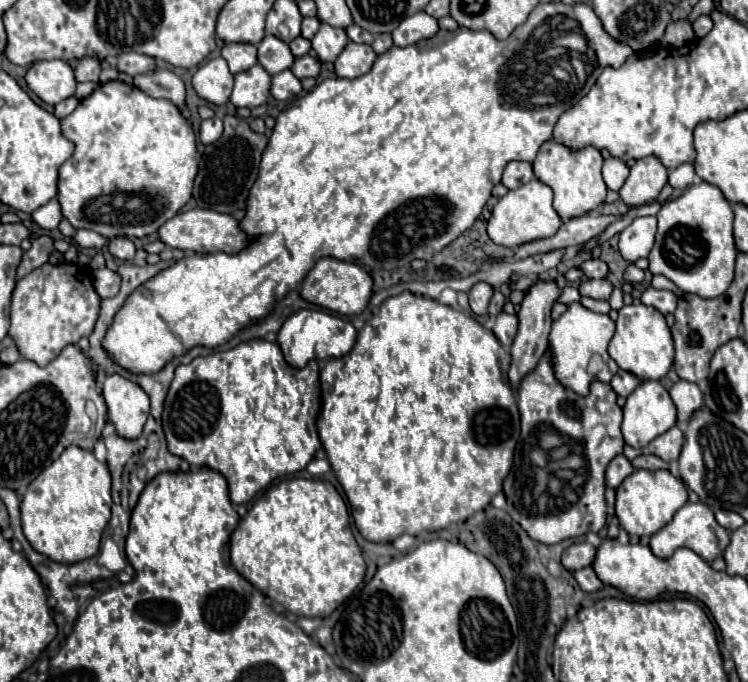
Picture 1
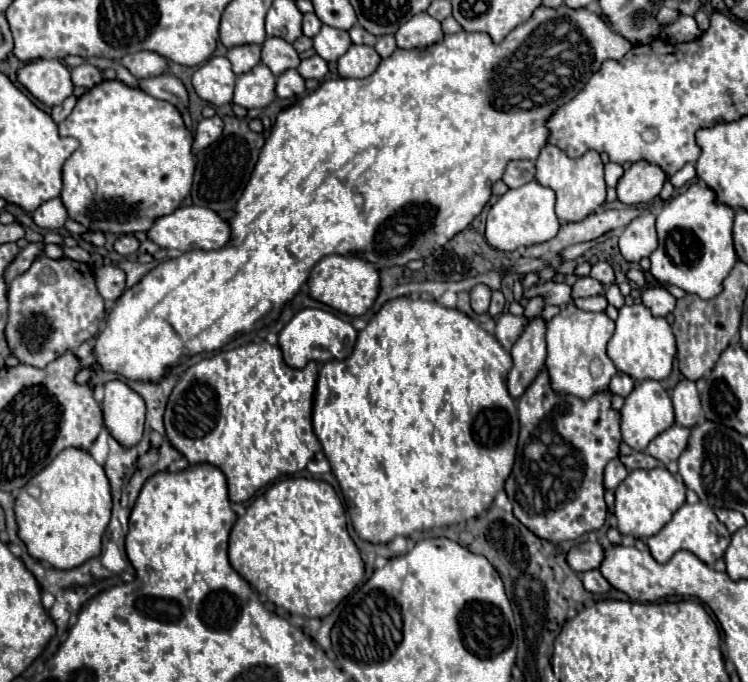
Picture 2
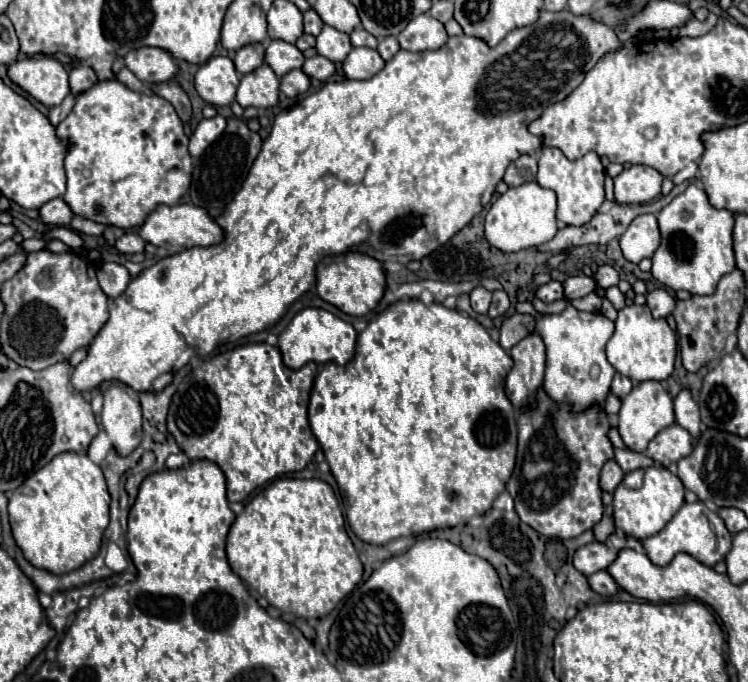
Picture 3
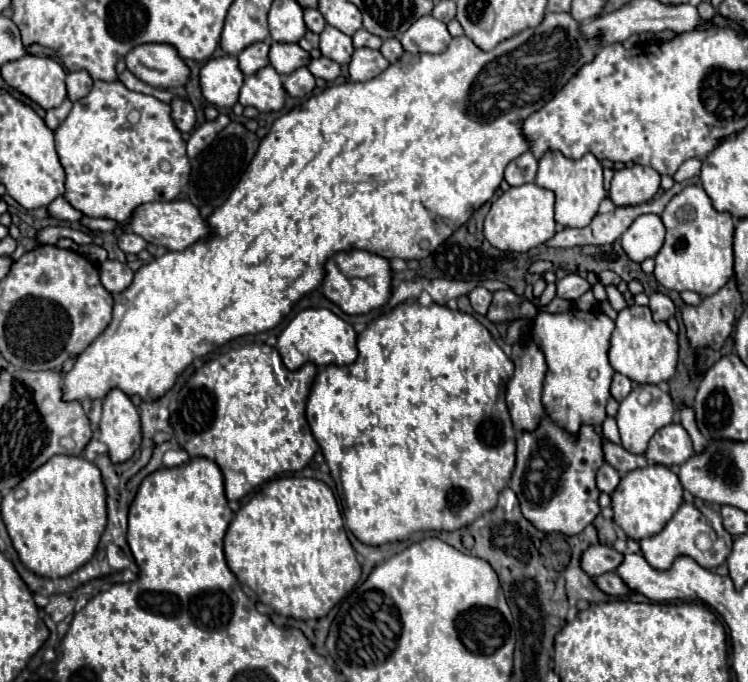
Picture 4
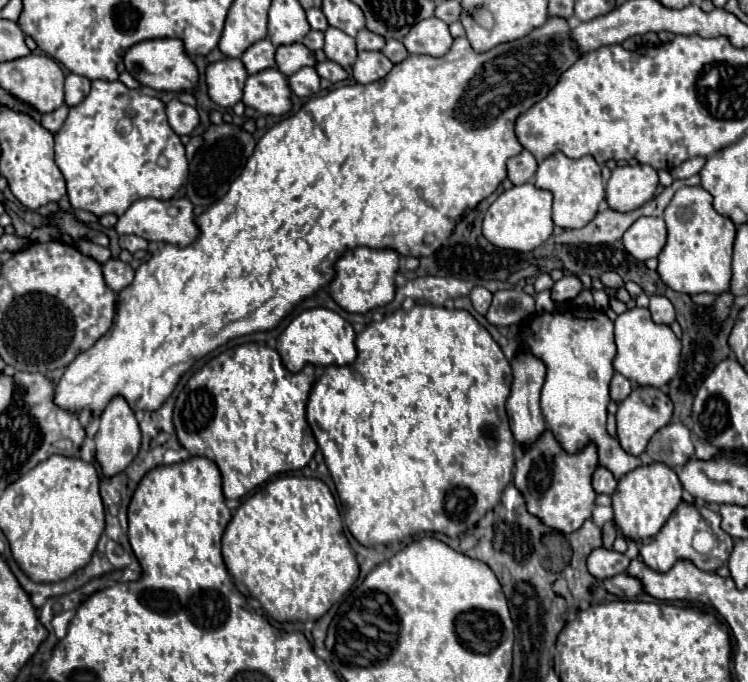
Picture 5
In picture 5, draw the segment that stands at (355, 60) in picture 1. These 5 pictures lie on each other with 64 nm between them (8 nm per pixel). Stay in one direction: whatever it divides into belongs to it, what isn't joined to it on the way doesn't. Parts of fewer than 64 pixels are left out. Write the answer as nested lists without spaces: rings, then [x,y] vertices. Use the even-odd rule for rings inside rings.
[[[358,52],[358,58],[352,66],[352,78],[360,84],[370,84],[384,78],[392,70],[392,62],[382,52]]]

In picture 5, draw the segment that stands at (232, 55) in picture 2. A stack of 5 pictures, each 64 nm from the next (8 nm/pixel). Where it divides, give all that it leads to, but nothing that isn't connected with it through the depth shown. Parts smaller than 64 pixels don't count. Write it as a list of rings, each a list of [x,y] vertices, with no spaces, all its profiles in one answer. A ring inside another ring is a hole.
[[[264,38],[256,44],[252,44],[244,54],[242,54],[242,64],[248,74],[256,74],[264,68],[274,68],[274,44]]]

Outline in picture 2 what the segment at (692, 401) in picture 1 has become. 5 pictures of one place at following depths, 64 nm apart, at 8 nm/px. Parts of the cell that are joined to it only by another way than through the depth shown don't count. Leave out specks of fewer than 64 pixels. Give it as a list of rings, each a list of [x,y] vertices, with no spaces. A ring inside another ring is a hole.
[[[682,380],[672,390],[672,402],[674,402],[674,414],[676,422],[680,426],[692,426],[702,420],[702,404],[700,394],[696,390],[696,384],[690,380]]]

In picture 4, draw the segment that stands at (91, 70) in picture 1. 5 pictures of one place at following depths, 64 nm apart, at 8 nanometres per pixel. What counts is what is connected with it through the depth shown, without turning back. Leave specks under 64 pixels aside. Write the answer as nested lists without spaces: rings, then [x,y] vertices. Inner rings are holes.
[[[78,70],[78,72],[68,72],[66,78],[66,90],[68,90],[68,98],[72,102],[76,102],[80,96],[86,96],[92,88],[94,80],[86,70]]]

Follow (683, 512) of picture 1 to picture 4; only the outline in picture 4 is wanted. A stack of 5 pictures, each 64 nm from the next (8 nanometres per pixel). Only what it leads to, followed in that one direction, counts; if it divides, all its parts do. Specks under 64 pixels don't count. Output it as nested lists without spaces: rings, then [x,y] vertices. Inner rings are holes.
[[[684,502],[684,504],[678,508],[678,512],[672,516],[672,520],[664,526],[664,530],[662,530],[660,534],[640,540],[640,548],[642,548],[642,554],[644,554],[644,558],[648,560],[648,564],[654,566],[654,568],[658,568],[658,570],[670,568],[672,562],[674,562],[674,558],[676,558],[678,554],[688,554],[688,556],[694,558],[700,566],[714,570],[716,566],[720,566],[720,564],[726,560],[728,552],[732,550],[732,536],[724,530],[724,526],[722,526],[722,516],[712,507],[698,507],[694,502]],[[698,536],[705,537],[712,541],[713,546],[711,550],[698,548],[696,545],[696,538]]]

